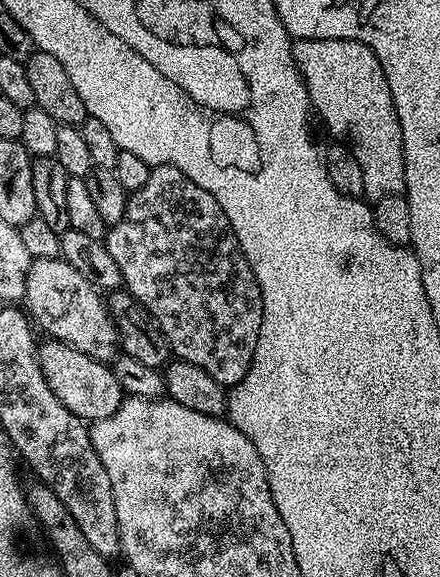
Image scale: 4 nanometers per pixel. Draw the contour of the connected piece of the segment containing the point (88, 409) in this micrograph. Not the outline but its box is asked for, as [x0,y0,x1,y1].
[38,339,124,423]

